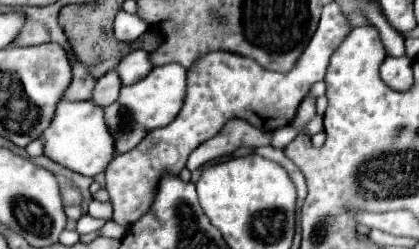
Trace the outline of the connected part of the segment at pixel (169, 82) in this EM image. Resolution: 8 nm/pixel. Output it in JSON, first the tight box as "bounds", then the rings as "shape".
{"bounds":[104,64,186,156],"shape":[[[180,64],[156,66],[140,82],[136,82],[132,86],[122,86],[118,100],[104,108],[106,126],[114,138],[114,150],[116,150],[114,154],[118,156],[118,154],[132,150],[134,146],[138,146],[142,142],[142,138],[150,130],[162,128],[168,122],[172,122],[172,118],[176,118],[176,114],[180,112],[180,106],[184,100],[184,90],[186,90],[186,68]]]}

